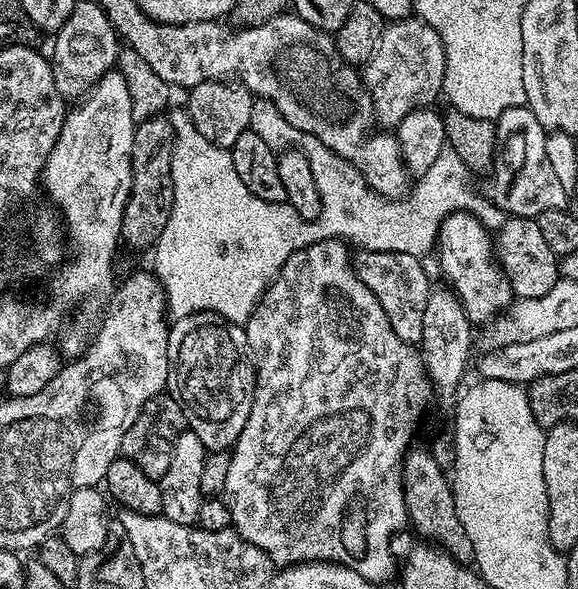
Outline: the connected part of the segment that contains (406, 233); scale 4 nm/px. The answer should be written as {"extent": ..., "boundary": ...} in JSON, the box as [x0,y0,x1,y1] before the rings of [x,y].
{"extent":[300,143,508,259],"boundary":[[[319,143],[314,145],[307,158],[322,201],[322,211],[315,220],[300,221],[300,225],[304,225],[304,233],[312,233],[312,245],[323,241],[316,237],[316,229],[328,229],[328,233],[324,233],[324,241],[343,240],[353,246],[358,245],[356,247],[365,252],[394,251],[422,259],[435,250],[441,224],[450,214],[473,212],[490,231],[501,229],[508,218],[504,209],[498,208],[483,192],[474,195],[468,183],[470,170],[458,153],[447,145],[434,159],[433,166],[419,174],[418,183],[413,184],[406,198],[388,198],[375,192],[348,160]]]}

